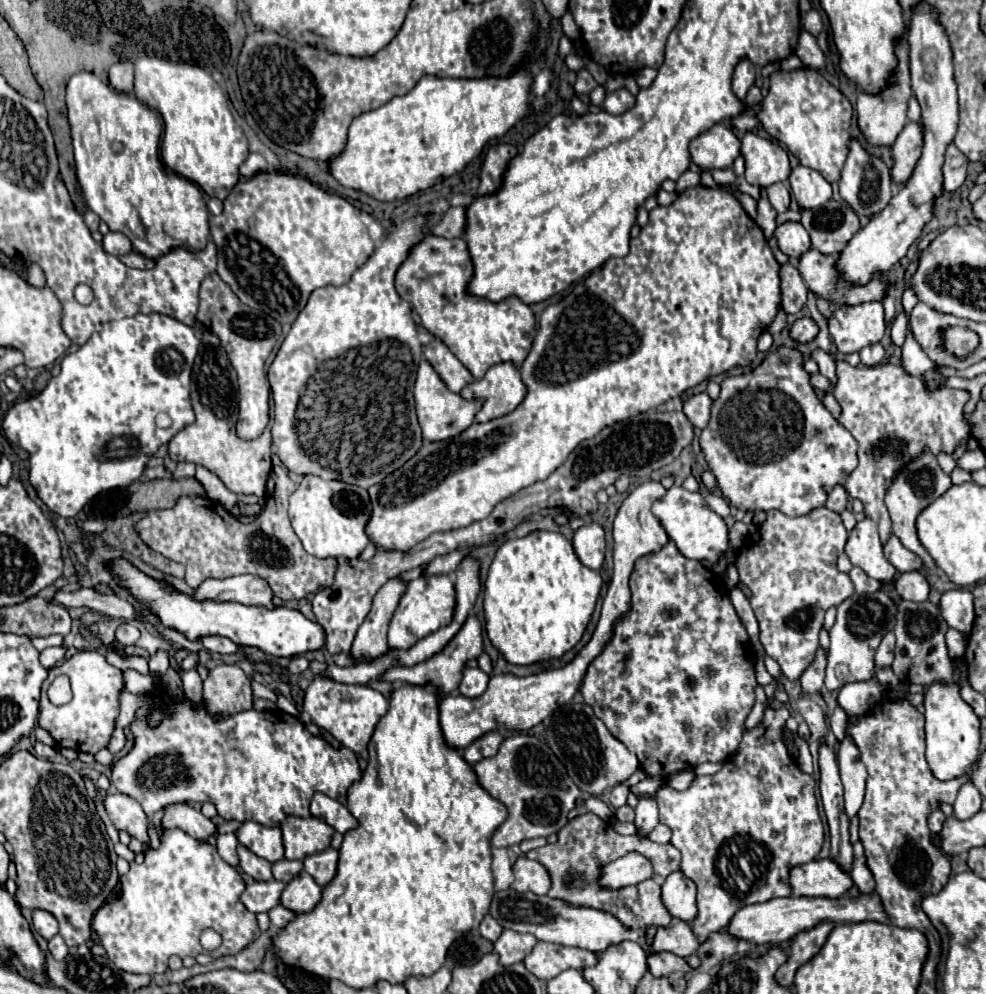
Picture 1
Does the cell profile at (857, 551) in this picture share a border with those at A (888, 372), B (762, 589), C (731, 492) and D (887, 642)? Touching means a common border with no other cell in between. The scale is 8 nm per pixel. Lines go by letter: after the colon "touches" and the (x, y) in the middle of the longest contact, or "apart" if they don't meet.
A: touches (876, 528)
B: touches (845, 542)
C: apart
D: apart

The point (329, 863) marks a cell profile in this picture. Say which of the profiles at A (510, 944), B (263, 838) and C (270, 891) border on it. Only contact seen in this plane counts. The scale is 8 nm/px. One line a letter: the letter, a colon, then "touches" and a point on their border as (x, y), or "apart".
A: apart
B: apart
C: apart

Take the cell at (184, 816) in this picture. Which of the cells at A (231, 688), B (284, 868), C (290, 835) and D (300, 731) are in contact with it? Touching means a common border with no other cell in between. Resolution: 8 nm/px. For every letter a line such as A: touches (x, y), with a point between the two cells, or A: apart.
A: apart
B: apart
C: apart
D: touches (179, 802)

